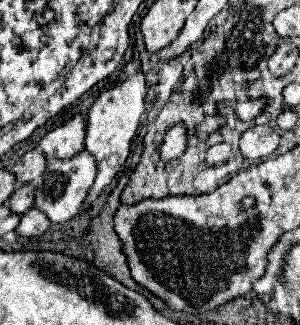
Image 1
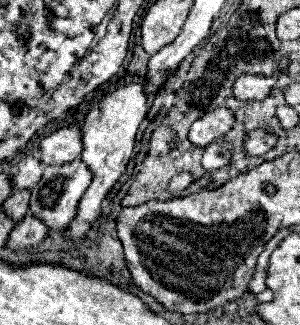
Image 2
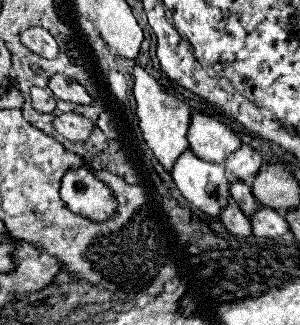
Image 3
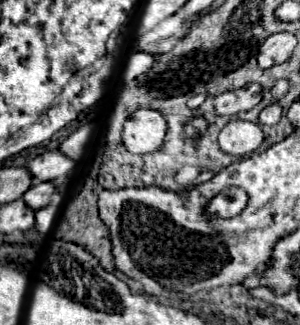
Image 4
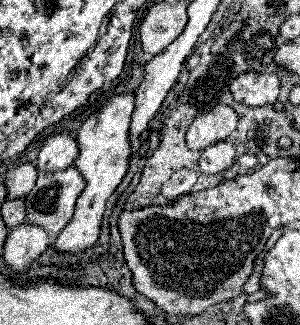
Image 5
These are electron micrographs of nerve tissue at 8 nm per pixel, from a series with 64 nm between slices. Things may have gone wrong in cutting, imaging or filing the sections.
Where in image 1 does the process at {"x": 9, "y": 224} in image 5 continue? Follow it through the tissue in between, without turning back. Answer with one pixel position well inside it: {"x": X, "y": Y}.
{"x": 24, "y": 197}

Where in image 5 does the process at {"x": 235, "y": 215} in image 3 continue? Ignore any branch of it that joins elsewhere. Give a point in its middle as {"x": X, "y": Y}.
{"x": 24, "y": 245}

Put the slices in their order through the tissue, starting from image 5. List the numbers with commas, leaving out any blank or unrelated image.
5, 2, 1, 4, 3

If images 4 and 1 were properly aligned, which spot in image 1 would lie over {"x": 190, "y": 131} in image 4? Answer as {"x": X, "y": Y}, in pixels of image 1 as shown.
{"x": 213, "y": 140}

